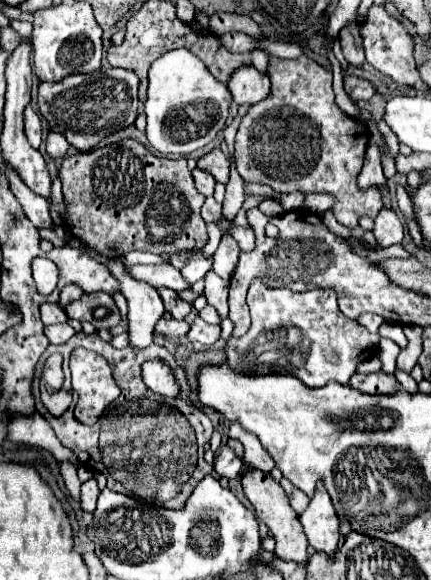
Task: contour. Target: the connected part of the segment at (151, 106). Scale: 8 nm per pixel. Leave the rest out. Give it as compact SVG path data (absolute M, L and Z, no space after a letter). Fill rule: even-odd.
M187 49L167 51L157 61L153 61L149 69L149 95L145 103L147 139L159 153L187 155L215 139L221 127L225 127L231 103L233 95L227 83L217 81L209 69L205 69L199 57L193 57L193 53ZM187 123L193 123L197 127L197 135L189 133Z

